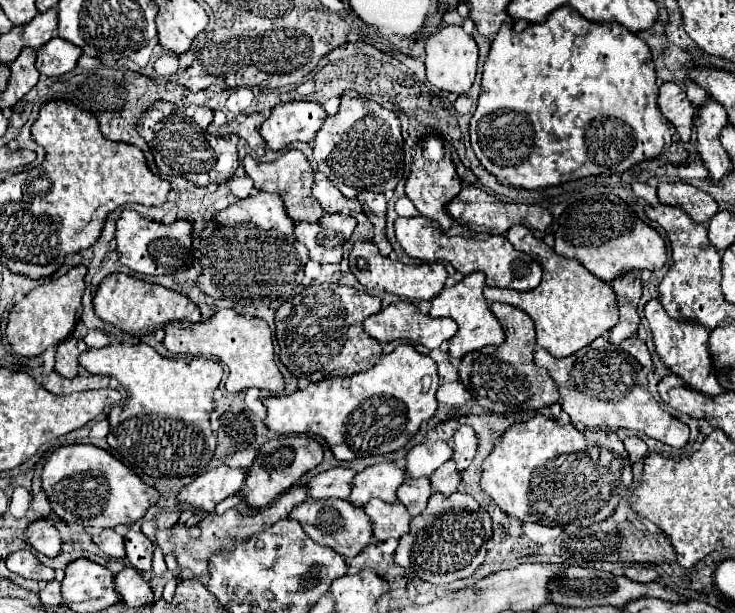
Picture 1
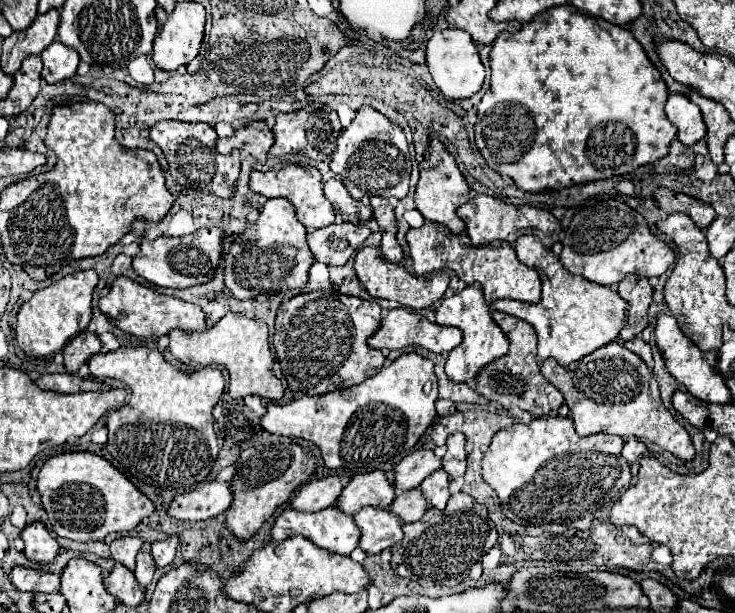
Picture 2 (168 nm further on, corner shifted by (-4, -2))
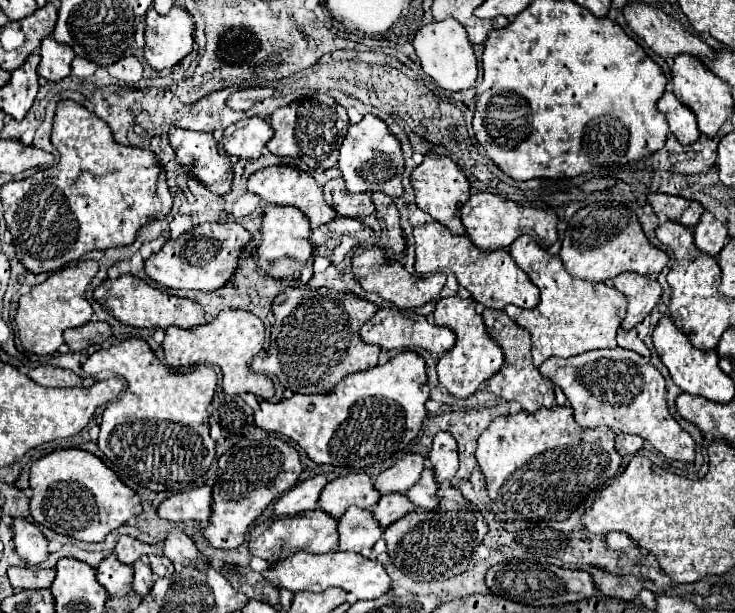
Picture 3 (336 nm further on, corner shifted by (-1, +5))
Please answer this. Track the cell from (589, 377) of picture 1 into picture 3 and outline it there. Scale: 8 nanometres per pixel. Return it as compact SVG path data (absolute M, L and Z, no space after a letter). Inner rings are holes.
M622 348L590 350L566 360L550 358L540 366L540 374L564 390L580 426L614 426L614 432L642 436L666 458L694 462L692 436L668 412L664 376L644 356Z

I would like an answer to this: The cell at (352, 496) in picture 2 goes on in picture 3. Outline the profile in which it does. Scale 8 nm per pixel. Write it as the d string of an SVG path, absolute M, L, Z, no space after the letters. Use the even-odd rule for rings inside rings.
M352 472L346 476L338 476L324 486L318 500L318 508L332 518L338 518L352 504L370 510L378 502L378 498L380 494L374 488L370 476L364 472Z

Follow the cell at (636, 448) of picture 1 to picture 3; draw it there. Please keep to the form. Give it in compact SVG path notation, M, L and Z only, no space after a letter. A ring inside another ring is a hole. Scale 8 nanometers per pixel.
M618 434L616 436L616 452L620 456L636 454L642 448L642 444L644 444L644 440L640 436L634 436L634 434Z

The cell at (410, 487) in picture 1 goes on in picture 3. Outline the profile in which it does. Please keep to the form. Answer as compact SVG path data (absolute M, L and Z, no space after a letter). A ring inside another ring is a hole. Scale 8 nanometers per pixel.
M386 494L378 500L374 508L370 508L380 528L388 528L392 522L400 520L402 516L406 516L412 510L414 510L414 504L410 504L410 500L406 500L404 494Z

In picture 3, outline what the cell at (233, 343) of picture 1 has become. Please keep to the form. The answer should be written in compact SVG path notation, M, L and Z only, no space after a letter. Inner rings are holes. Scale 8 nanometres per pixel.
M222 310L210 324L196 326L192 330L182 330L176 326L170 326L166 330L166 338L162 342L166 364L170 368L180 366L196 366L196 364L216 364L222 368L222 388L224 394L242 394L252 392L264 400L270 400L274 396L274 384L264 374L258 374L250 368L252 358L262 350L264 346L264 324L254 314L246 310Z

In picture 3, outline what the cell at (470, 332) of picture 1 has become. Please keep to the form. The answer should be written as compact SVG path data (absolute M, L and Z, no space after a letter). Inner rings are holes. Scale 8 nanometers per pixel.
M448 296L438 300L434 318L438 326L446 326L456 334L456 346L450 352L446 352L446 356L442 356L436 364L438 382L454 398L468 398L474 392L478 392L482 382L486 382L500 370L504 362L502 350L498 350L498 344L494 344L490 336L486 336L486 326L482 318L476 314L476 302L472 298L462 300L460 296Z

